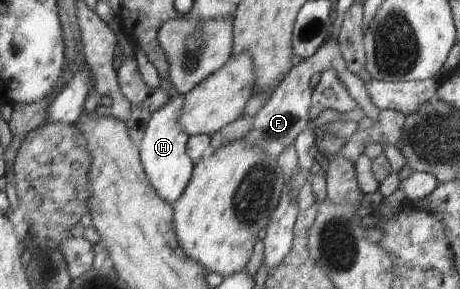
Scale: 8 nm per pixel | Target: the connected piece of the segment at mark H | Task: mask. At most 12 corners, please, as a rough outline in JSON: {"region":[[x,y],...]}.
{"region":[[183,95],[153,111],[143,170],[171,206],[195,166],[179,124]]}

